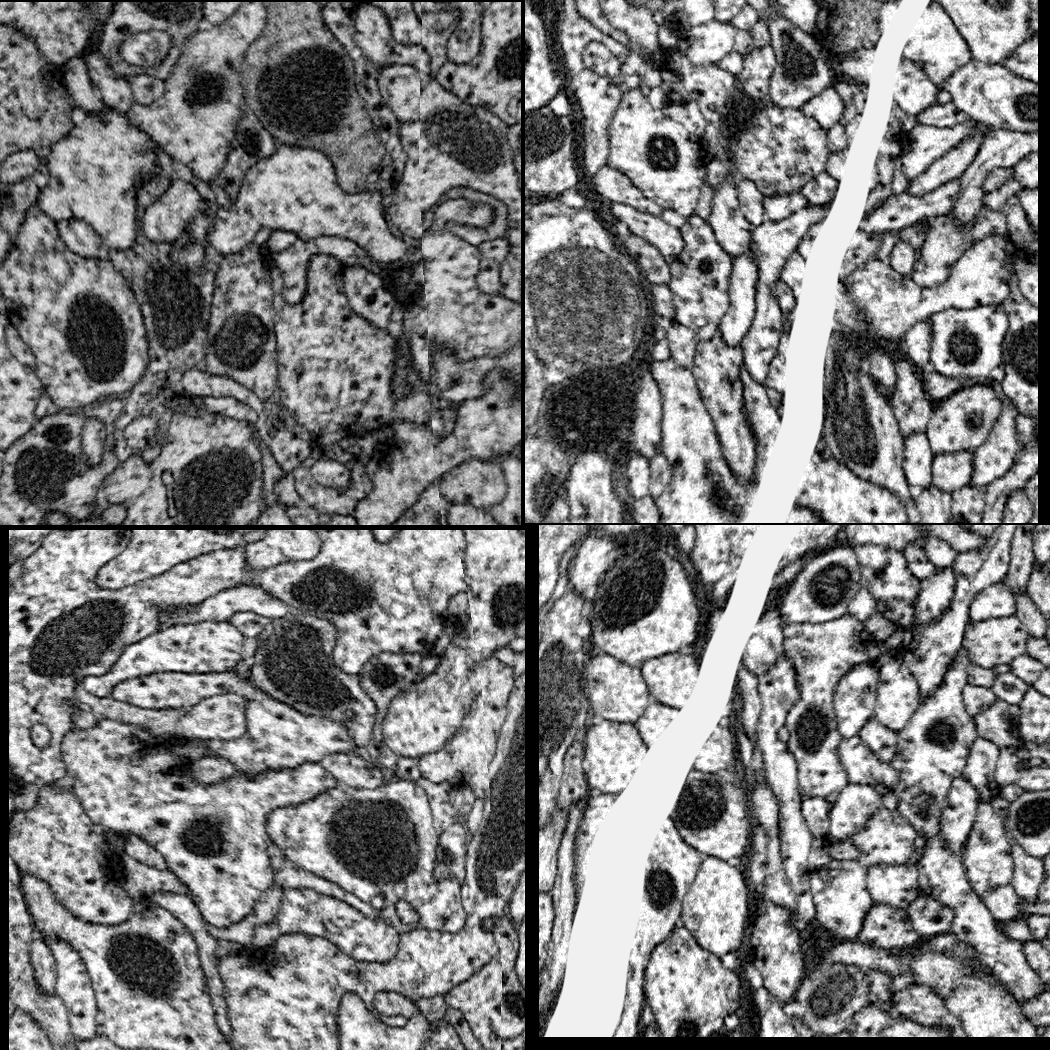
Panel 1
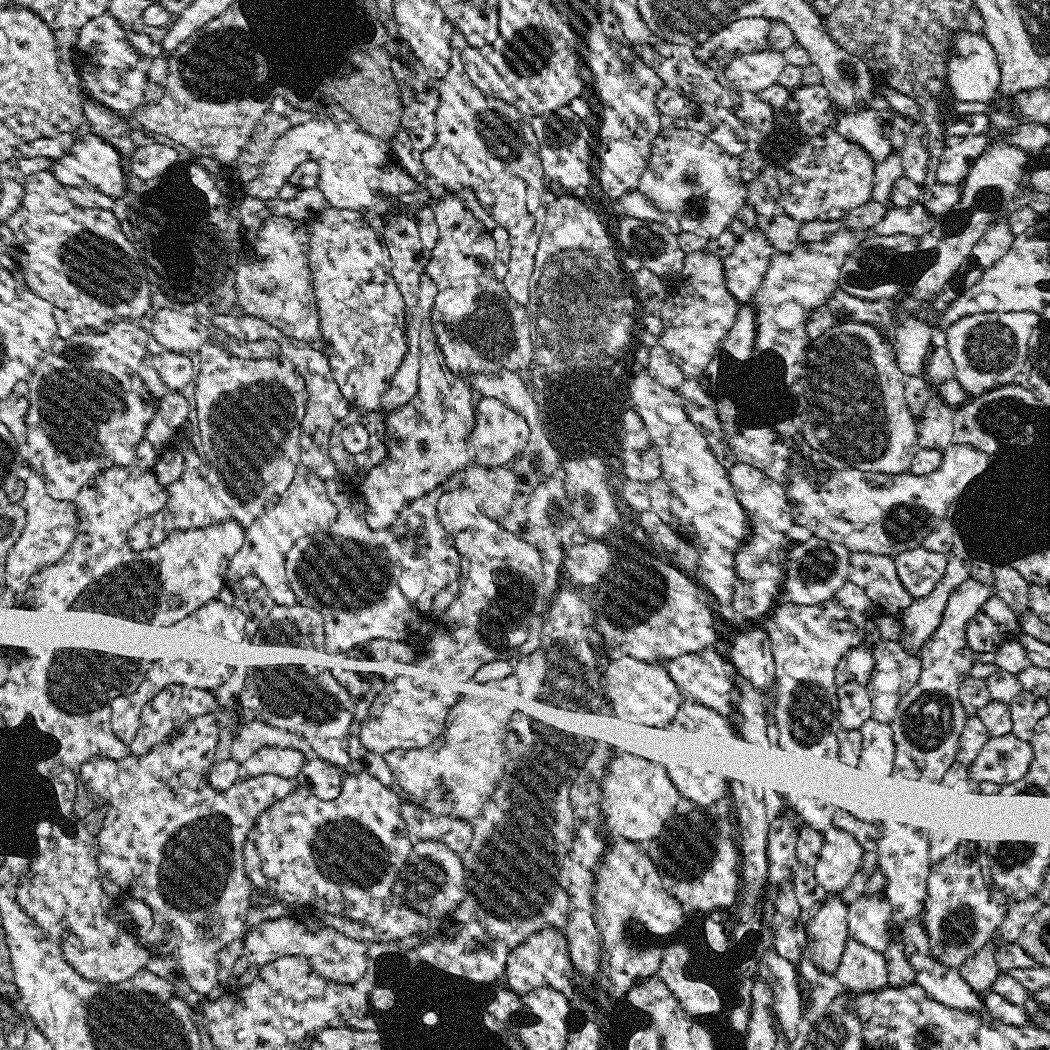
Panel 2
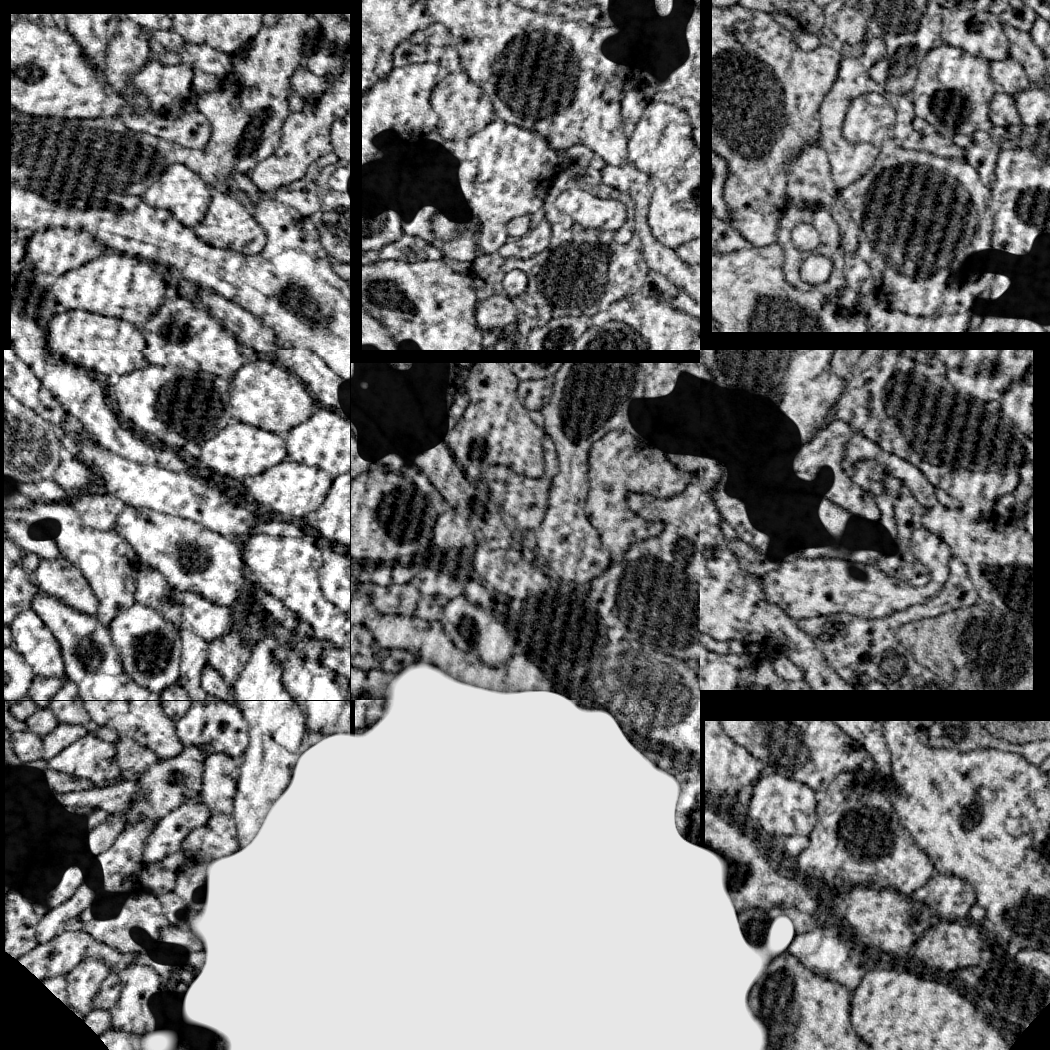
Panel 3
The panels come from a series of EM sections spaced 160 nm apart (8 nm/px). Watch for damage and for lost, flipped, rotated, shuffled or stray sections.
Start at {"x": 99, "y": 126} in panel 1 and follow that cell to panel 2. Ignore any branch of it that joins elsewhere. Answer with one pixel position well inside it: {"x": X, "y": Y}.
{"x": 94, "y": 167}

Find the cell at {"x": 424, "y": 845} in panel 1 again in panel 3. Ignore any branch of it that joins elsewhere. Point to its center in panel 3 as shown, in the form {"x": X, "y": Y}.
{"x": 499, "y": 173}

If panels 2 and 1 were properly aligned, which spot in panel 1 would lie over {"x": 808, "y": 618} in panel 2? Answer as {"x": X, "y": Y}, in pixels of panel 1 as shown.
{"x": 814, "y": 632}

